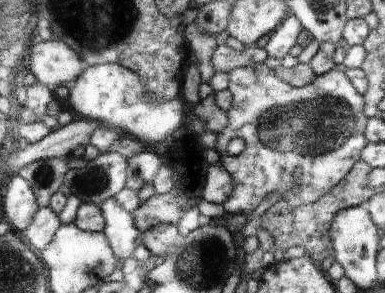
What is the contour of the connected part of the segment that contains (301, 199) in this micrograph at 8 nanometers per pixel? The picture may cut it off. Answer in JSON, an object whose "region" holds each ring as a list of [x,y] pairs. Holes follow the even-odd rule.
{"region":[[[264,63],[248,67],[233,68],[228,72],[228,89],[232,94],[231,108],[228,114],[229,124],[217,135],[214,149],[224,163],[224,169],[234,182],[233,194],[223,202],[226,213],[243,214],[246,210],[255,210],[272,193],[279,192],[281,200],[287,200],[291,206],[305,206],[317,202],[321,196],[331,192],[353,165],[361,160],[363,148],[366,148],[366,126],[369,118],[365,116],[363,96],[355,90],[345,73],[331,70],[316,77],[302,87],[287,84],[273,69]],[[233,138],[245,140],[245,149],[231,156],[225,150]],[[295,166],[302,168],[301,180],[293,178]]]}

